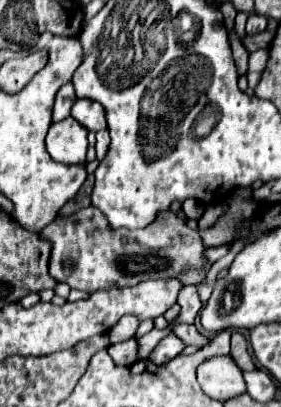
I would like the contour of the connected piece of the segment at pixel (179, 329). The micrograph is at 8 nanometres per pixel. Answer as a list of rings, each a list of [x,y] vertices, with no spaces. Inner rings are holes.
[[[175,324],[173,334],[179,336],[185,344],[193,344],[193,346],[199,346],[199,348],[207,344],[207,338],[201,336],[193,324]]]

